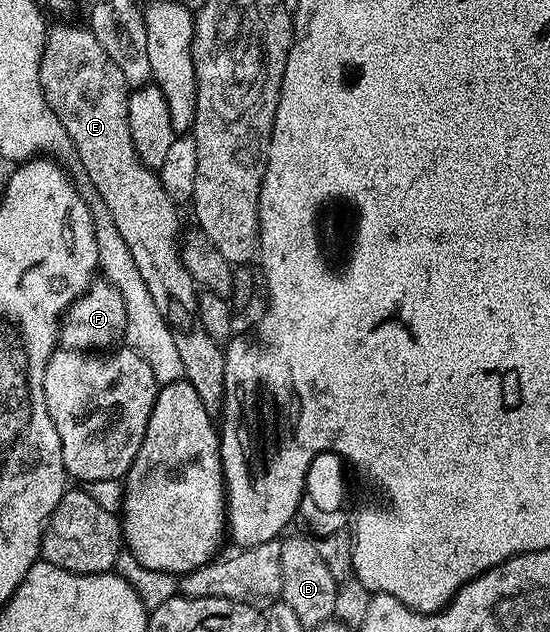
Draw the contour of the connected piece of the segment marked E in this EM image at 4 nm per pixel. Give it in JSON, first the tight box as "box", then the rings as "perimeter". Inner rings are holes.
{"box":[40,23,224,417],"perimeter":[[[60,23],[57,27],[49,26],[44,36],[44,52],[40,62],[40,84],[44,90],[50,109],[62,121],[66,133],[70,133],[70,141],[74,141],[74,149],[102,201],[106,201],[106,209],[110,209],[110,217],[114,217],[114,225],[118,225],[118,233],[122,233],[122,241],[126,241],[126,249],[134,257],[134,265],[138,265],[138,273],[146,285],[154,305],[158,305],[158,313],[166,321],[170,333],[174,337],[174,345],[178,349],[178,358],[182,361],[183,378],[194,385],[194,393],[202,405],[206,405],[206,413],[216,417],[224,410],[224,351],[221,344],[215,343],[206,333],[202,321],[198,317],[198,288],[192,280],[191,273],[180,256],[178,235],[180,219],[176,216],[177,204],[162,189],[159,174],[147,167],[138,157],[134,149],[134,141],[130,137],[130,117],[128,116],[128,96],[130,88],[122,77],[118,65],[106,57],[106,49],[98,45],[98,37],[87,26],[71,27],[68,23]]]}

